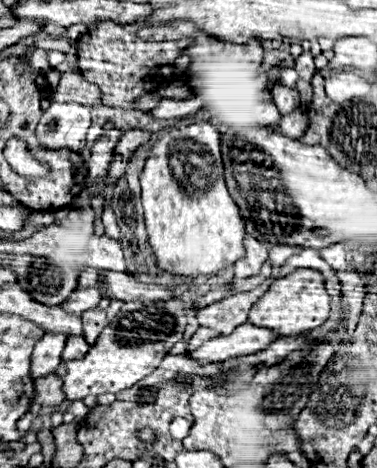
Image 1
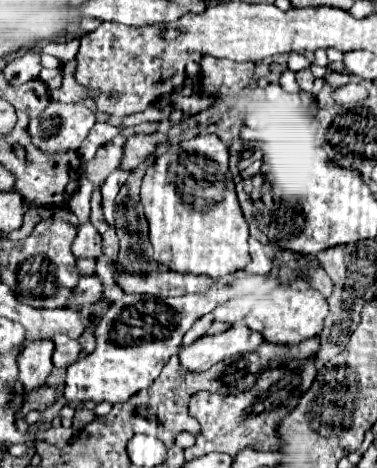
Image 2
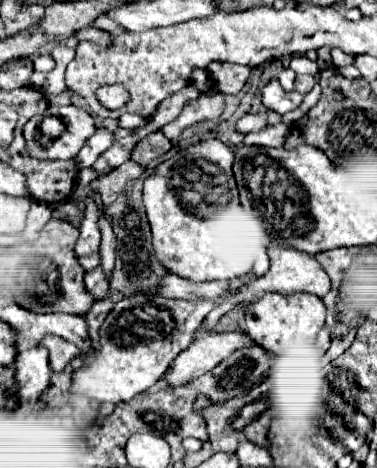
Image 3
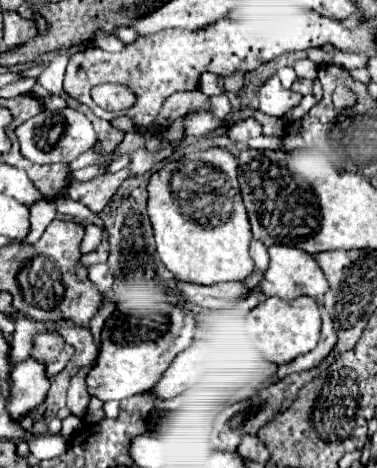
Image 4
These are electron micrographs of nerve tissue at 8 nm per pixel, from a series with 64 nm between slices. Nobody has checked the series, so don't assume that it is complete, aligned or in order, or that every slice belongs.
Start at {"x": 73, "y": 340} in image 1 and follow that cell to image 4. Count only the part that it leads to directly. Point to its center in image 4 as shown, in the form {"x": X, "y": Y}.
{"x": 49, "y": 348}

